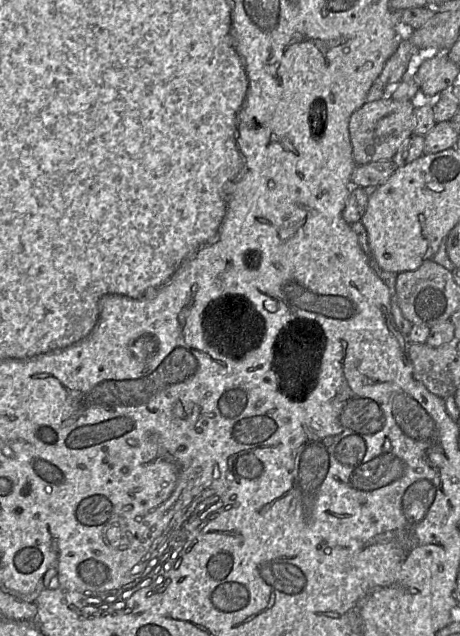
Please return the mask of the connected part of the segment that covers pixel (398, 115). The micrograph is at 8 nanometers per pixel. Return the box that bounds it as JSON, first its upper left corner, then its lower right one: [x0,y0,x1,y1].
[349,96,419,165]

